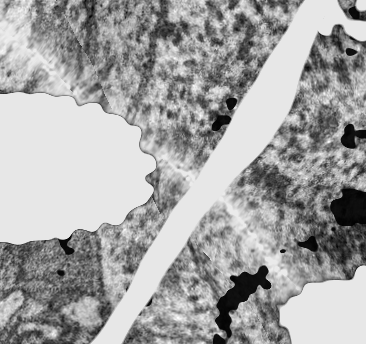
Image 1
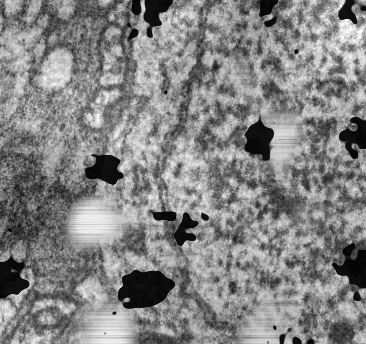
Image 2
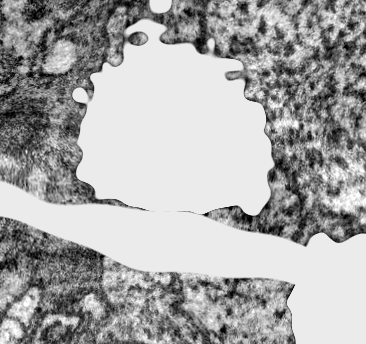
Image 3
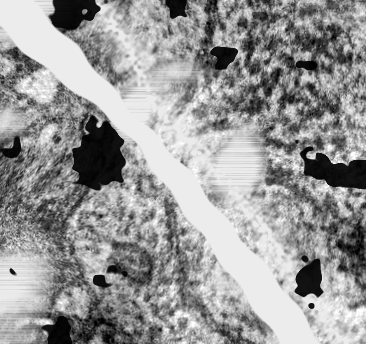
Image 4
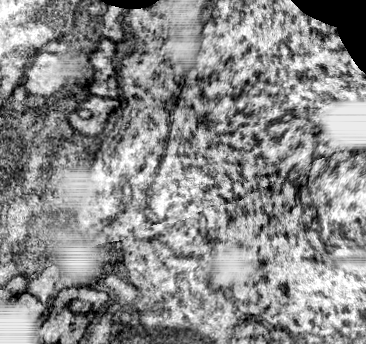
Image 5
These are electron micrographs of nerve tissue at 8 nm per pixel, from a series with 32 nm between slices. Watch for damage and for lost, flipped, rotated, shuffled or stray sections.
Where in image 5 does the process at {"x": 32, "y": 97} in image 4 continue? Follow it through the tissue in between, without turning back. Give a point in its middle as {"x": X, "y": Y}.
{"x": 44, "y": 76}

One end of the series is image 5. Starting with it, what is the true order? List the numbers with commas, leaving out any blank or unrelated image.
5, 3, 2, 1, 4

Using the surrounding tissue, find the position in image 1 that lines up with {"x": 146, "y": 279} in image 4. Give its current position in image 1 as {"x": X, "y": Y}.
{"x": 178, "y": 292}

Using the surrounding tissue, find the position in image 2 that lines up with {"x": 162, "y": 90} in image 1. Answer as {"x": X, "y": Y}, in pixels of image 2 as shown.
{"x": 193, "y": 132}

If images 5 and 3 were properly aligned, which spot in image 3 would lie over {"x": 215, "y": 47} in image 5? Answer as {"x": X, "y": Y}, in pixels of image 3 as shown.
{"x": 222, "y": 29}

